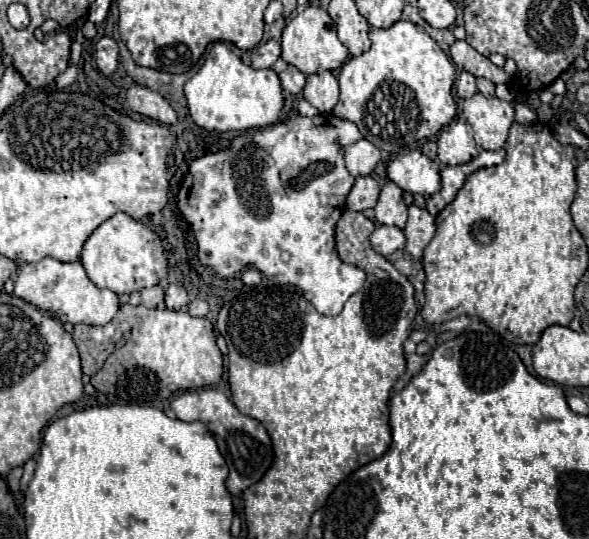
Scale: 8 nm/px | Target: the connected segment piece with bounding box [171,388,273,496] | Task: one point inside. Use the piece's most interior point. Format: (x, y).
(244, 442)

